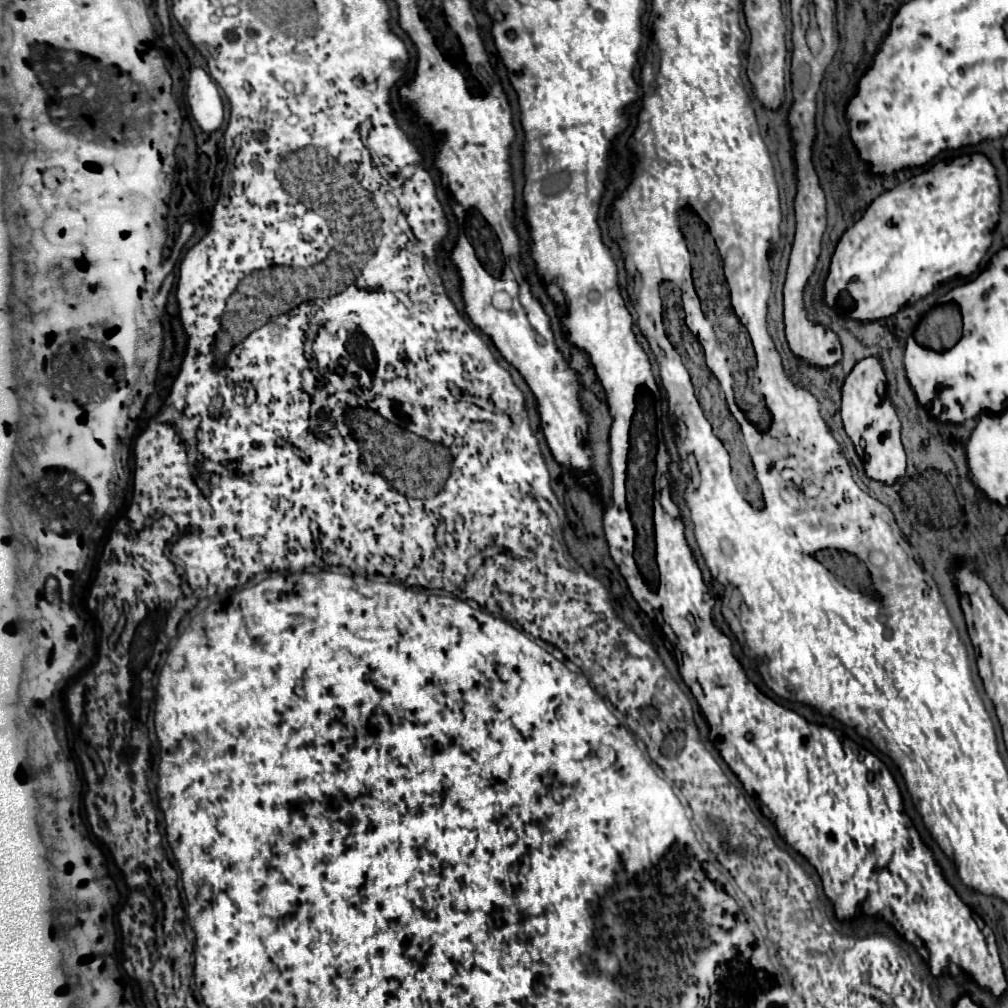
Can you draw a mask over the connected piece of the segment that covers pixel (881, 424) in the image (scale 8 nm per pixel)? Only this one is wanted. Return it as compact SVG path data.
M865 358L855 364L851 374L843 384L843 404L841 404L841 418L847 436L851 438L855 452L863 458L867 478L881 482L881 484L895 484L907 468L907 458L899 438L899 418L885 398L885 372L877 358Z

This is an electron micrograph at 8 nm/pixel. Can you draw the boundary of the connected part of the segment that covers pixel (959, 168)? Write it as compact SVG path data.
M983 154L959 156L951 162L937 162L923 174L917 174L875 198L863 216L849 230L845 230L831 256L831 266L823 288L823 302L831 306L837 298L837 292L847 290L855 300L853 320L867 324L893 316L901 308L925 298L933 292L933 288L945 282L955 282L973 274L991 246L999 206L999 180L993 164Z

